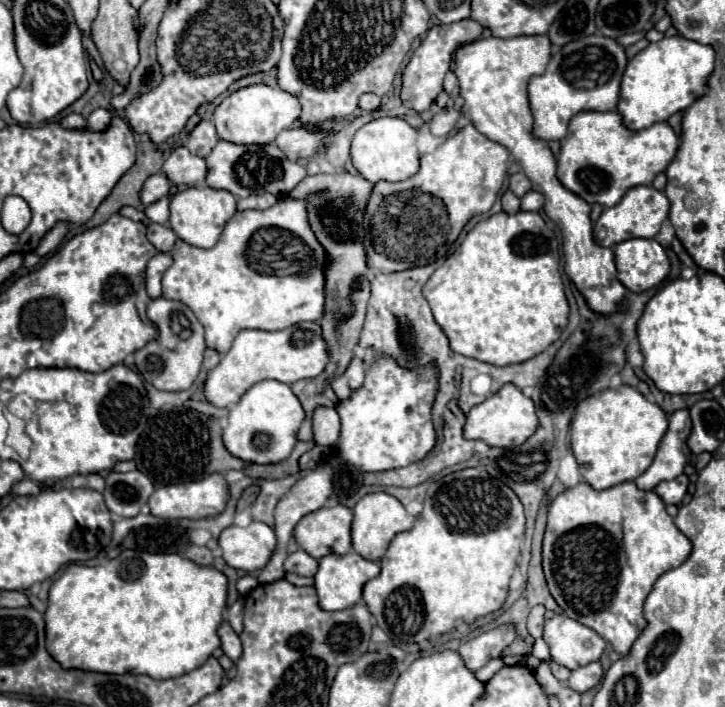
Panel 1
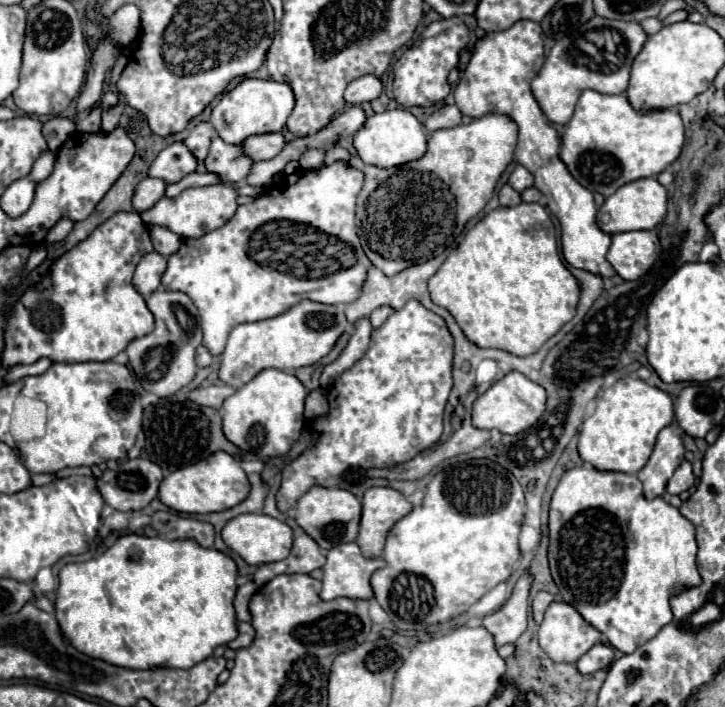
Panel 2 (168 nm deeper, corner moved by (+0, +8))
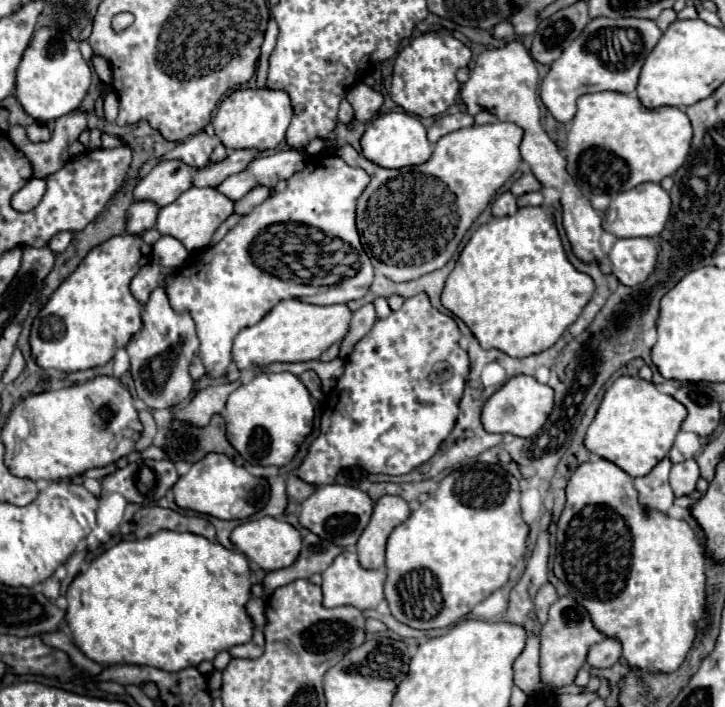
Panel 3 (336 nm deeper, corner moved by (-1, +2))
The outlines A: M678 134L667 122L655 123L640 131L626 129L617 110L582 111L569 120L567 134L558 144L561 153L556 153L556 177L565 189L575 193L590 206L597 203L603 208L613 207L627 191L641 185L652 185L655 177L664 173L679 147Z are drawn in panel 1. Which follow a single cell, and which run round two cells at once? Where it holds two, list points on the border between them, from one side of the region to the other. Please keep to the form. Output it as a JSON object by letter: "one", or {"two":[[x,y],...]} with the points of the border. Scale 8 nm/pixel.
{"A":"one"}

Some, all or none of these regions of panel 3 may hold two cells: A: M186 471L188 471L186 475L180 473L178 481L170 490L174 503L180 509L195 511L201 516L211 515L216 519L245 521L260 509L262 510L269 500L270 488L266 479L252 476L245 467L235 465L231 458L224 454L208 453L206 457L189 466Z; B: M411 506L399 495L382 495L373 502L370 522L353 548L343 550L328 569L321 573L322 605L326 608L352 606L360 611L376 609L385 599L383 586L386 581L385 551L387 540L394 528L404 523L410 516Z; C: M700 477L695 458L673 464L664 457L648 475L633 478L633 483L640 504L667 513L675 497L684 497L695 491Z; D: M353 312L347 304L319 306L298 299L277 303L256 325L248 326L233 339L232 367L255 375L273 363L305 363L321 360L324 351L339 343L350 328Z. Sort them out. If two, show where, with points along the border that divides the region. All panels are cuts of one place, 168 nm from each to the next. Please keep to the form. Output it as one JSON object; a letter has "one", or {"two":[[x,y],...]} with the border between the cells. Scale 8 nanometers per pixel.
{"A":"one","B":{"two":[[354,547],[358,561],[364,567],[383,569]]},"C":{"two":[[672,463],[668,473],[668,481],[675,496]]},"D":"one"}

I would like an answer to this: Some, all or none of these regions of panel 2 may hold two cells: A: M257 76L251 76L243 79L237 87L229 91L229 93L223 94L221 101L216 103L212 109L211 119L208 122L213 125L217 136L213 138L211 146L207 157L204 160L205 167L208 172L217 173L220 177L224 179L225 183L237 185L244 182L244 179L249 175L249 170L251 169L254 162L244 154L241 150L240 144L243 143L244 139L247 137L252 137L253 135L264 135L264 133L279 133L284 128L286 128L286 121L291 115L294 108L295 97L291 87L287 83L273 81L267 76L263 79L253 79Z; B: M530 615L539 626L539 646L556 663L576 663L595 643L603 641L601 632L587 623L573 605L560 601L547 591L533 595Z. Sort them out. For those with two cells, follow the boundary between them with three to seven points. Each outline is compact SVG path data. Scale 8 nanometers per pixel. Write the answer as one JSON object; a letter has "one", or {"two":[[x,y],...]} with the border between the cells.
{"A":{"two":[[217,136],[220,136],[230,144],[239,145]]},"B":{"two":[[556,598],[545,609],[539,626]]}}

